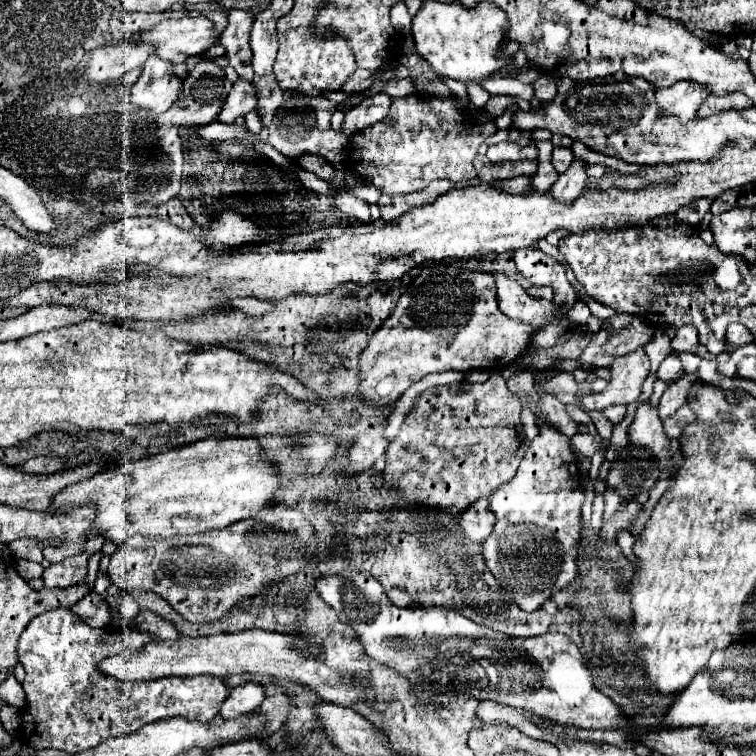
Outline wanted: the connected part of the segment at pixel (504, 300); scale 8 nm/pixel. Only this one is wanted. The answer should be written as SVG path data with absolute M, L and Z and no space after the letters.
M494 272L494 280L496 280L496 288L498 288L498 292L496 292L498 306L506 316L530 324L534 332L542 330L544 326L548 326L548 322L552 322L552 318L554 318L552 302L532 298L516 280L508 278L502 272Z

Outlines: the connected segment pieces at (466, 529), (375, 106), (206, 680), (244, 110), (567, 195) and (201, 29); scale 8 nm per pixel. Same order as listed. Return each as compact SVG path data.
M466 510L458 522L460 532L470 540L470 542L484 542L494 526L494 516L488 510Z
M386 92L372 94L370 98L364 98L356 108L353 108L344 116L344 136L352 136L354 132L360 132L380 120L390 112L392 98Z
M56 608L36 616L22 632L18 644L18 658L26 670L22 684L26 692L24 740L34 750L58 748L80 752L108 738L138 732L142 726L168 716L192 716L198 722L210 722L228 694L224 678L194 676L120 682L100 674L98 662L102 658L118 654L118 650L138 650L146 642L152 642L148 632L138 632L134 626L118 630L92 628L68 608Z
M234 82L220 114L216 120L220 122L236 122L236 118L246 116L250 110L254 110L258 106L256 102L256 94L254 94L254 86L248 82Z
M574 158L572 164L568 166L568 170L564 174L558 176L558 180L552 184L552 196L558 202L566 202L570 204L572 200L576 200L578 194L582 194L580 190L586 186L586 160Z
M188 16L182 20L168 20L156 24L152 30L140 32L136 42L154 42L156 54L166 60L180 64L188 56L208 52L220 42L216 36L216 26L206 16Z

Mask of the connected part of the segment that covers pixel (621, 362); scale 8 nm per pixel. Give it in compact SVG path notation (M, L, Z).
M638 348L626 356L616 358L610 366L608 386L592 396L584 398L586 410L604 410L612 404L630 404L642 392L642 382L650 374L650 360L644 348Z

